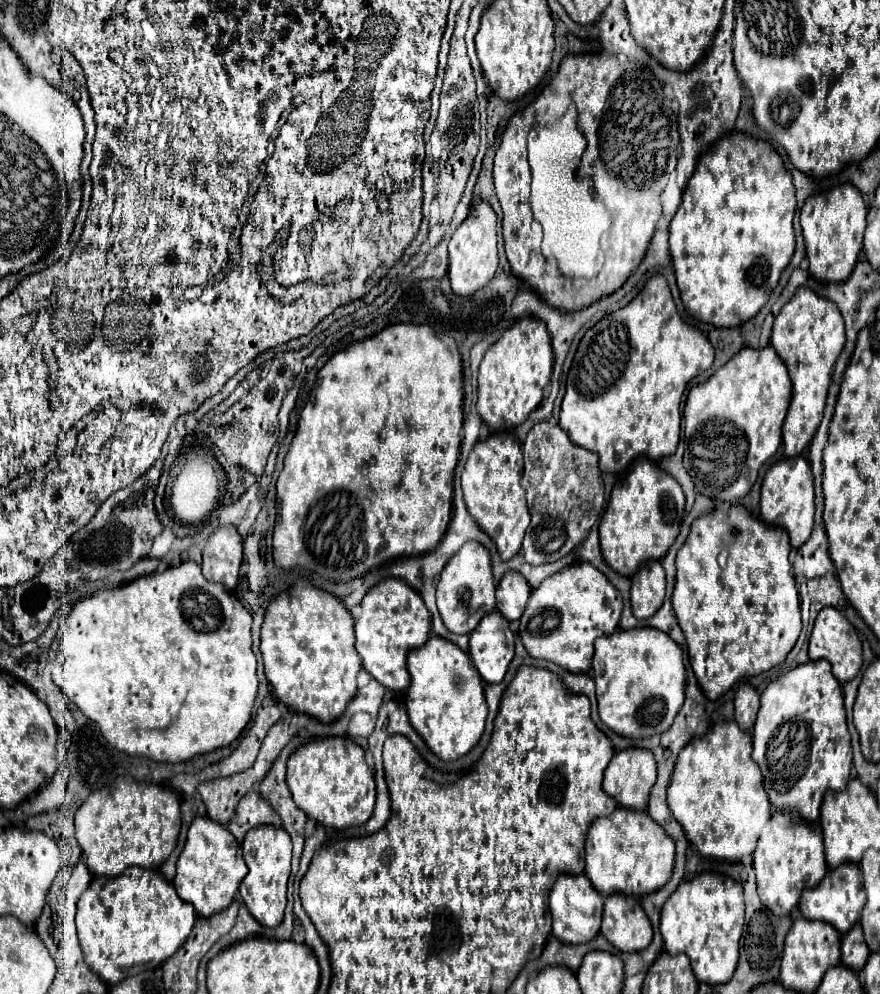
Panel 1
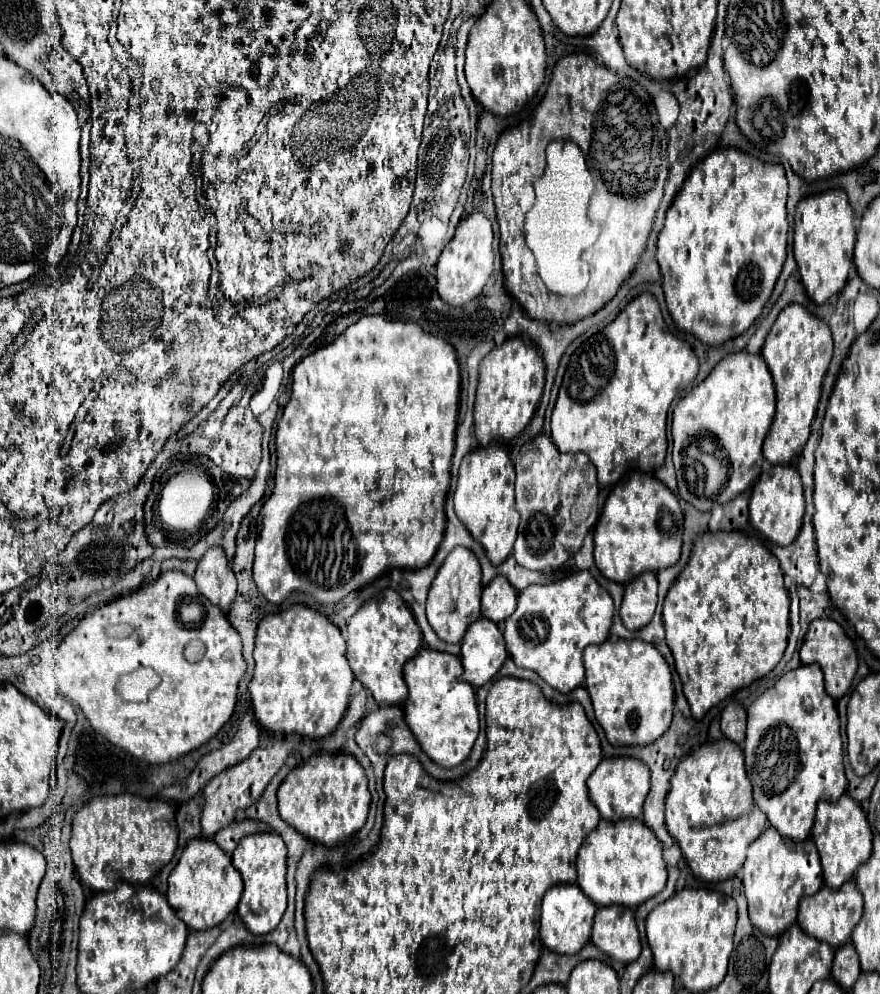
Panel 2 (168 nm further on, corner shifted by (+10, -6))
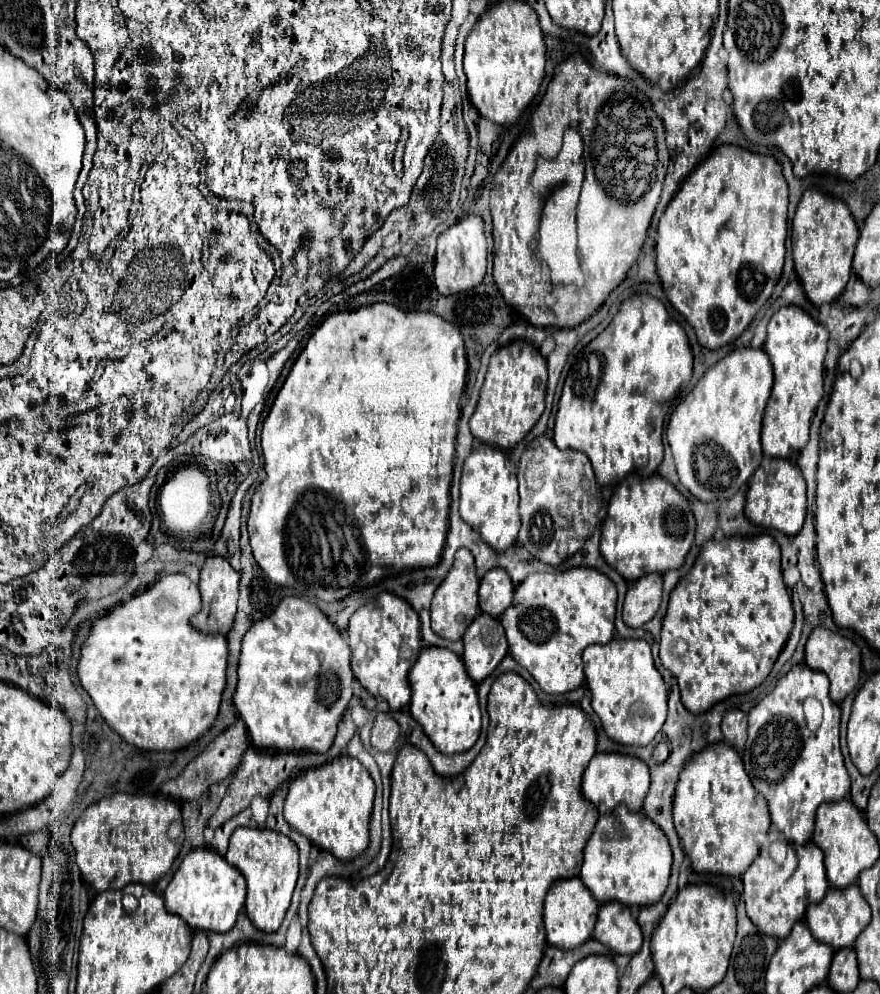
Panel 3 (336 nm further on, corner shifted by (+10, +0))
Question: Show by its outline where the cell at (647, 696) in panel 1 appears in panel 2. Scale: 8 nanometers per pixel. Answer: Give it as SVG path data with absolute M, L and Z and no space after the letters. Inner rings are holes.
M608 639L602 645L590 645L584 649L584 665L586 665L586 689L590 693L594 715L600 727L606 733L606 739L610 745L648 745L656 741L670 725L672 721L672 709L674 709L674 685L672 685L672 673L662 657L662 653L642 641L642 639Z

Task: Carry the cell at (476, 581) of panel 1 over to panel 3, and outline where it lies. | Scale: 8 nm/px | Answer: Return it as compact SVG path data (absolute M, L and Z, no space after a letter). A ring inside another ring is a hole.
M460 549L454 561L454 567L442 581L442 585L436 589L434 599L432 599L432 629L436 635L448 639L448 641L458 641L466 627L474 621L478 613L478 577L476 577L476 567L474 567L474 557L470 551Z

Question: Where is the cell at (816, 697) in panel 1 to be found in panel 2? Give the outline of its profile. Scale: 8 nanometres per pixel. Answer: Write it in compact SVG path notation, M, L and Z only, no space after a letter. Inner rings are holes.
M800 665L798 669L788 671L786 675L782 675L774 687L766 689L750 707L748 707L748 731L746 731L746 741L744 741L744 755L746 755L746 771L748 771L748 779L754 787L754 801L756 805L766 813L768 821L772 827L778 829L780 835L792 839L792 841L802 841L810 835L812 823L814 823L814 811L816 811L816 803L820 799L826 801L836 801L840 795L846 793L846 777L844 777L844 765L842 765L842 739L840 739L840 721L838 721L838 713L836 713L836 703L834 699L826 693L824 689L824 677L822 677L822 669L818 665Z

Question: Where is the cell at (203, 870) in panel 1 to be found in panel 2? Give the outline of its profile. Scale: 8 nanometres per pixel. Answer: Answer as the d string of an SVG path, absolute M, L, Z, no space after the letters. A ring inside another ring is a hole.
M198 837L190 839L178 865L168 877L168 903L180 913L182 921L192 931L204 931L220 925L238 905L242 893L242 879L232 865L230 855L226 855L212 839Z

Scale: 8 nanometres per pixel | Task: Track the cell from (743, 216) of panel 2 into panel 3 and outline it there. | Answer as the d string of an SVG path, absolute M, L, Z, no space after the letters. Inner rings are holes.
M720 145L718 149L714 149L710 153L710 157L706 157L702 161L702 165L698 165L698 169L694 169L694 173L690 173L690 177L686 177L686 181L682 183L680 191L672 197L670 205L666 207L664 215L660 217L658 223L658 241L656 241L656 267L658 267L658 275L662 281L662 287L666 291L668 301L672 303L672 307L684 315L684 319L692 325L698 343L706 349L718 349L728 345L730 341L738 339L744 329L752 323L752 319L756 317L756 313L764 307L764 303L770 299L774 285L780 279L782 267L784 267L784 243L786 243L786 233L788 233L788 183L782 175L782 167L780 163L772 157L772 155L760 155L760 153L750 153L744 147L738 145Z

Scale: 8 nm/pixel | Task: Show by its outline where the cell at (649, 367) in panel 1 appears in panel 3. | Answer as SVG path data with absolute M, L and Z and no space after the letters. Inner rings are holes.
M632 295L630 299L626 299L620 305L620 311L614 315L612 323L592 343L588 343L576 355L576 359L574 359L574 363L572 363L568 375L566 375L562 397L560 397L560 405L558 405L558 413L556 413L556 425L554 425L554 441L556 441L558 449L576 449L576 451L586 453L586 457L590 459L590 463L594 467L598 485L612 485L612 483L620 481L622 477L626 477L630 473L638 473L640 475L644 467L646 467L646 477L650 477L652 473L656 473L658 465L662 463L662 455L664 455L664 447L662 447L662 431L664 431L664 415L666 415L664 409L677 396L684 385L690 381L690 377L692 377L692 351L690 351L688 338L686 333L682 331L682 327L676 325L670 319L666 307L658 299L654 299L650 295Z

